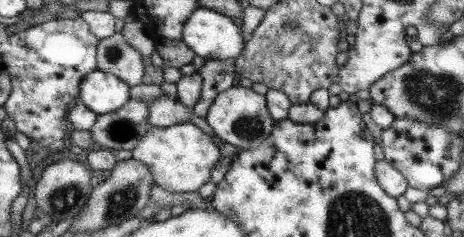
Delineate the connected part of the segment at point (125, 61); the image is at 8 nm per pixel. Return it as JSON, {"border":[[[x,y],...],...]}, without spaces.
{"border":[[[121,33],[99,40],[96,70],[110,73],[131,87],[142,84],[141,56]]]}

